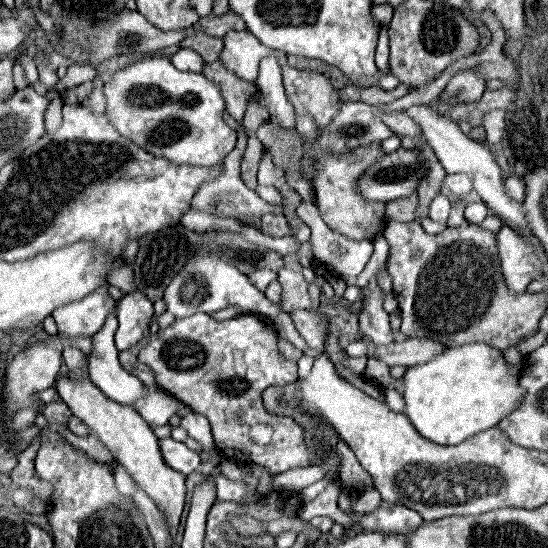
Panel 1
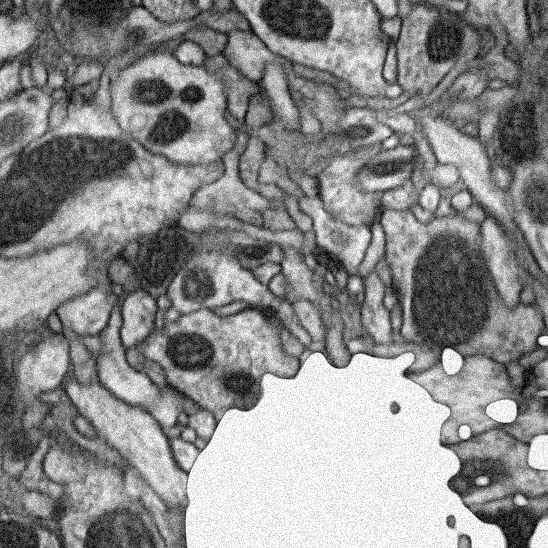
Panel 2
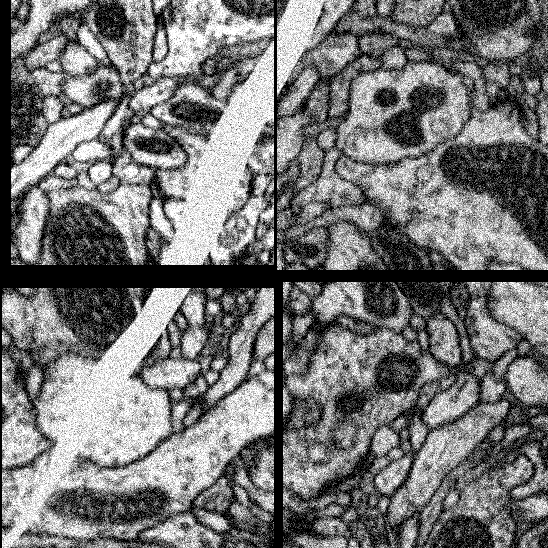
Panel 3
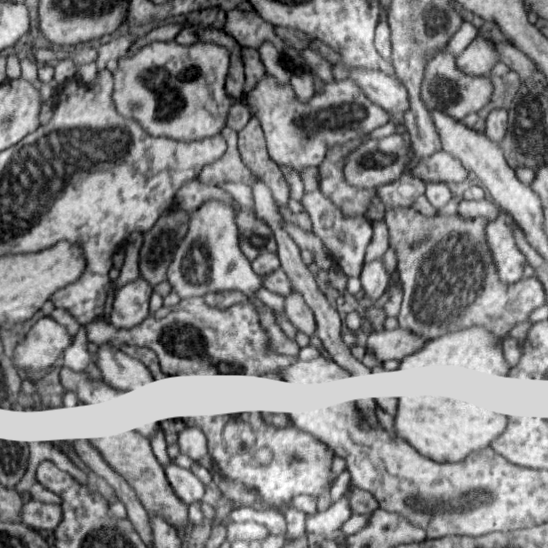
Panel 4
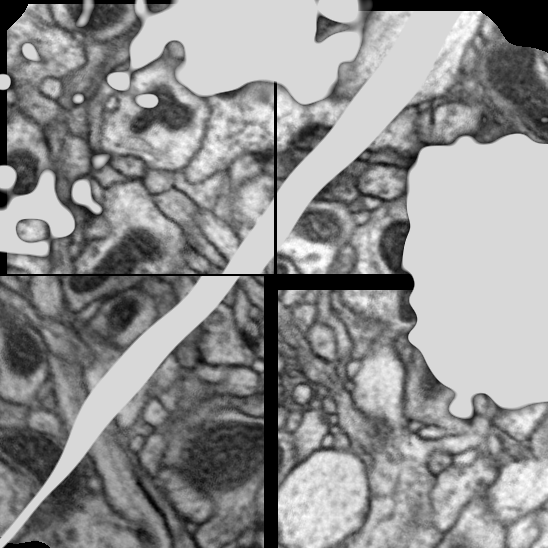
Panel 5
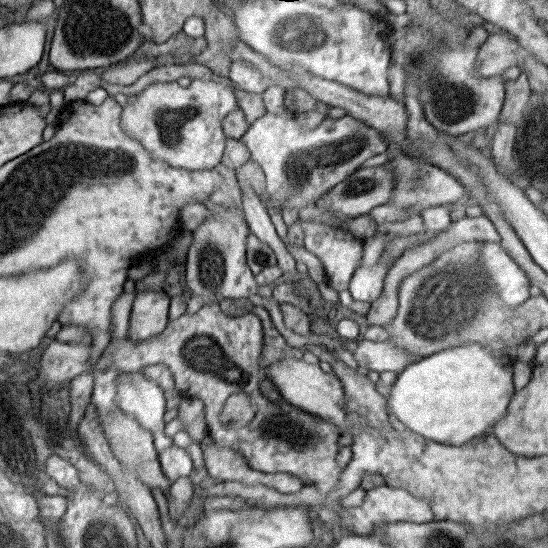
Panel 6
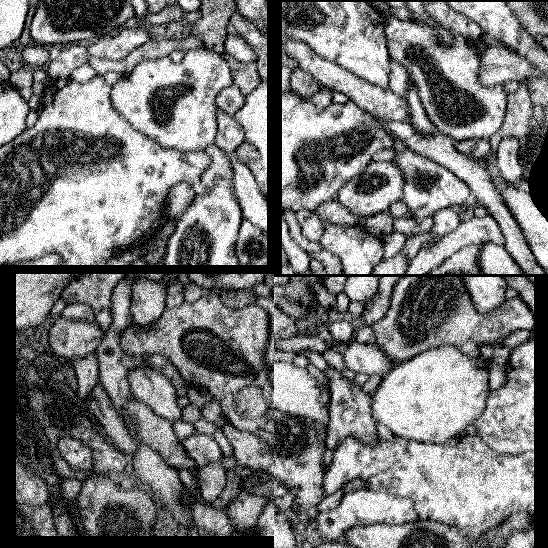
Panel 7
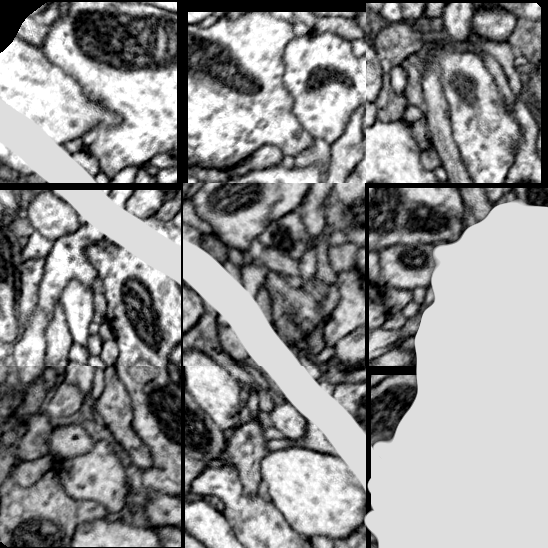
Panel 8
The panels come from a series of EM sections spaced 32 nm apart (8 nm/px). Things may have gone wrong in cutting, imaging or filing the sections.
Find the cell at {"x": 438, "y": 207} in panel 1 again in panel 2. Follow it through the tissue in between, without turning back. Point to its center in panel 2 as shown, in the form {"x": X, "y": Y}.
{"x": 429, "y": 198}

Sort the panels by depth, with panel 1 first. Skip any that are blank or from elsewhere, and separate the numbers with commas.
1, 2, 3, 4, 5, 6, 7, 8

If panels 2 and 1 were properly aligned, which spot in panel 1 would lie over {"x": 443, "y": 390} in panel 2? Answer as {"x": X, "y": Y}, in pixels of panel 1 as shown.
{"x": 441, "y": 383}

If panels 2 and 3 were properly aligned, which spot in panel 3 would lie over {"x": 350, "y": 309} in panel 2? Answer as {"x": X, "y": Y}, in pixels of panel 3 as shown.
{"x": 221, "y": 330}

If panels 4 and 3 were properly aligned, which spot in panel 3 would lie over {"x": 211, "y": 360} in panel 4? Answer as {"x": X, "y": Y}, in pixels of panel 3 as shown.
{"x": 370, "y": 392}

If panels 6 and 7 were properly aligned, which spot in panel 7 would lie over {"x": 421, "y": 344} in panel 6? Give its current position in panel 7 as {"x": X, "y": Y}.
{"x": 406, "y": 345}

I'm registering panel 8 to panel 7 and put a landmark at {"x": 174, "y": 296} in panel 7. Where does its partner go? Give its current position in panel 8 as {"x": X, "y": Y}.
{"x": 166, "y": 212}

